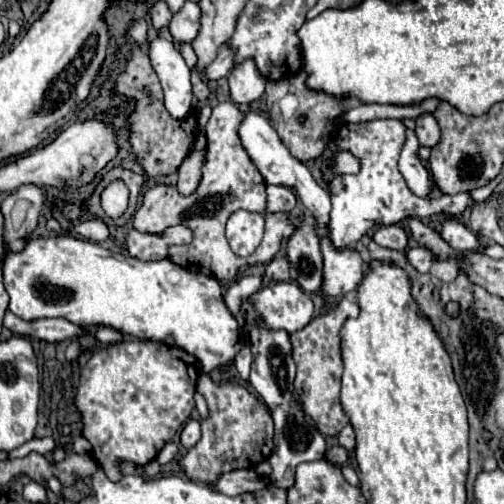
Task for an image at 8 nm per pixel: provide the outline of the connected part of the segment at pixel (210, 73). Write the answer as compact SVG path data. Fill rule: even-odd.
M223 45L221 47L221 51L217 53L217 57L215 57L215 61L205 69L205 75L203 75L203 79L221 79L221 77L225 77L229 71L231 71L231 67L233 67L233 59L235 59L235 49L233 47L229 47L229 45Z

